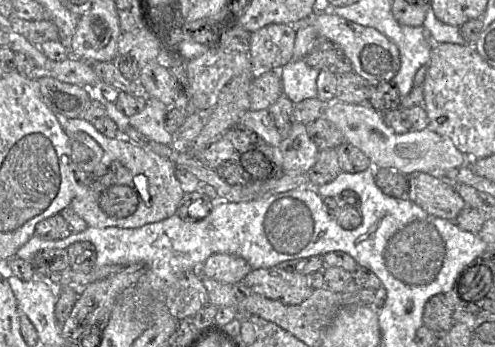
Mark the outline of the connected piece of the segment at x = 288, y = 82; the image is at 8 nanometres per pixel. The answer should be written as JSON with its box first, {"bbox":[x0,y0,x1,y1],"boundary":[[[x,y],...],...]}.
{"bbox":[279,59,320,104],"boundary":[[[303,59],[292,60],[279,71],[282,92],[293,104],[316,98],[320,70],[310,67]]]}

